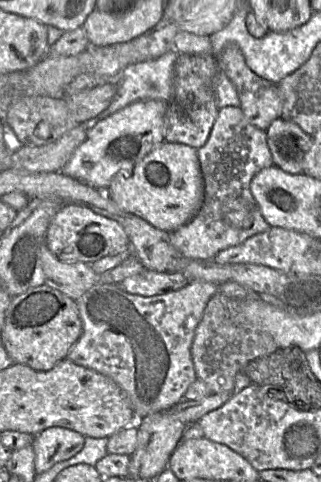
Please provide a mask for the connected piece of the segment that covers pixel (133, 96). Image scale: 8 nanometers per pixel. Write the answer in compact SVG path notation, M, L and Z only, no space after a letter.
M172 49L156 59L126 67L114 78L116 94L109 107L98 116L98 120L137 101L155 99L169 101L173 91L174 65L178 55L179 53Z

